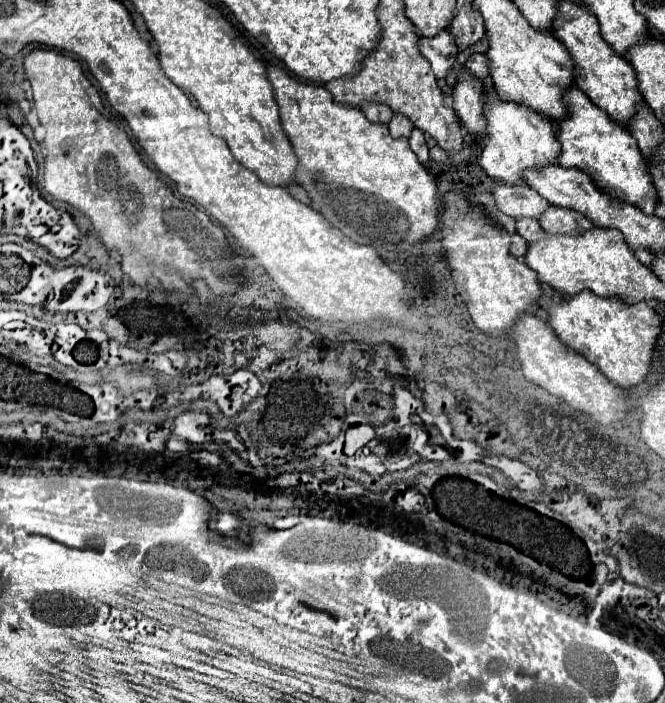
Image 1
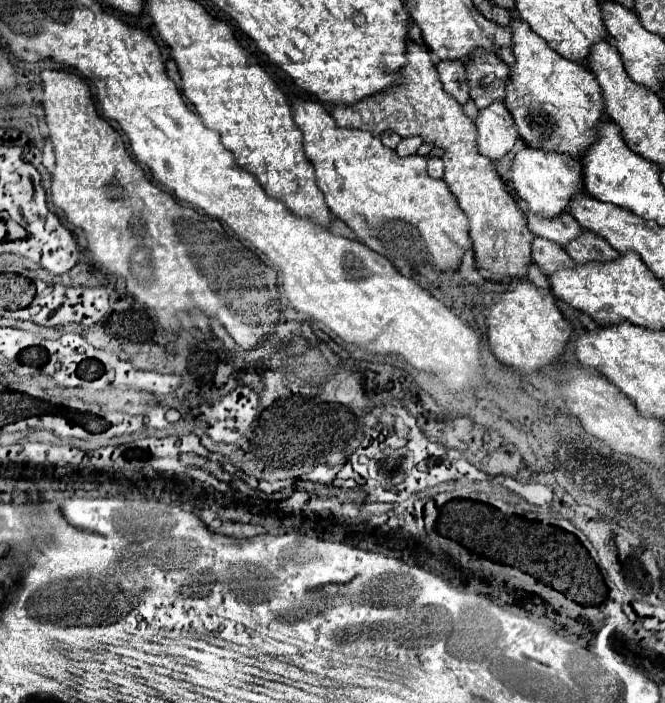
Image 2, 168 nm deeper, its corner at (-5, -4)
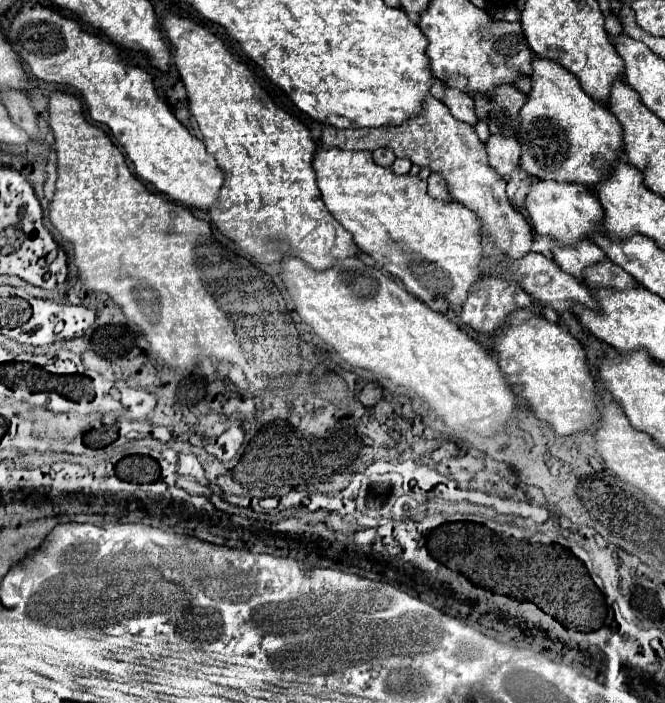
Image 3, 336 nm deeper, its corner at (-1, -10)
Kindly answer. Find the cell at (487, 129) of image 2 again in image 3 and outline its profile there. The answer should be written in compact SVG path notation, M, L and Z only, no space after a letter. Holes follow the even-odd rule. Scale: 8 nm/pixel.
M489 135L485 147L489 155L489 165L499 175L503 175L503 179L509 179L511 171L519 165L519 155L521 155L519 141L505 135Z

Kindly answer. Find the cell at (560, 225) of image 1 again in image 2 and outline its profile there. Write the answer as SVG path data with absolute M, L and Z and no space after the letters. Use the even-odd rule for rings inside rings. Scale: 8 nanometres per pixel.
M585 231L577 241L571 241L565 251L575 263L591 263L591 261L613 261L617 259L617 251L599 235Z

